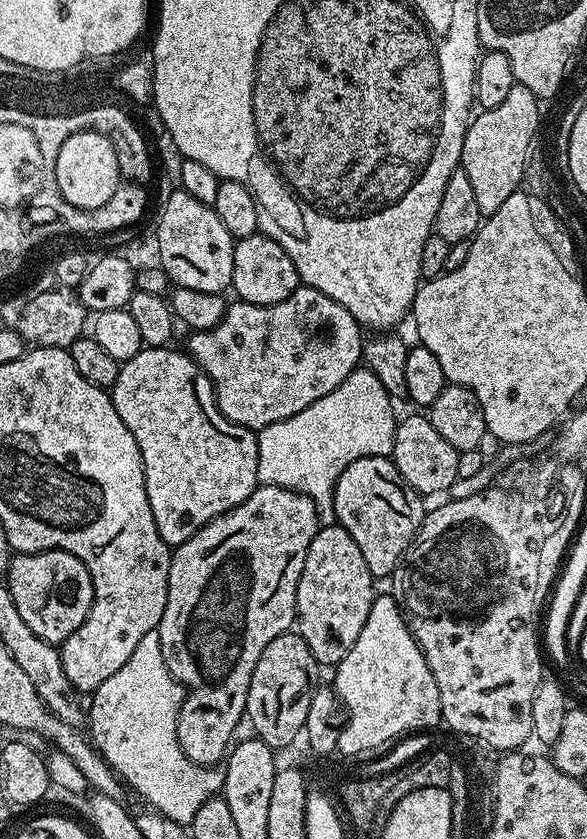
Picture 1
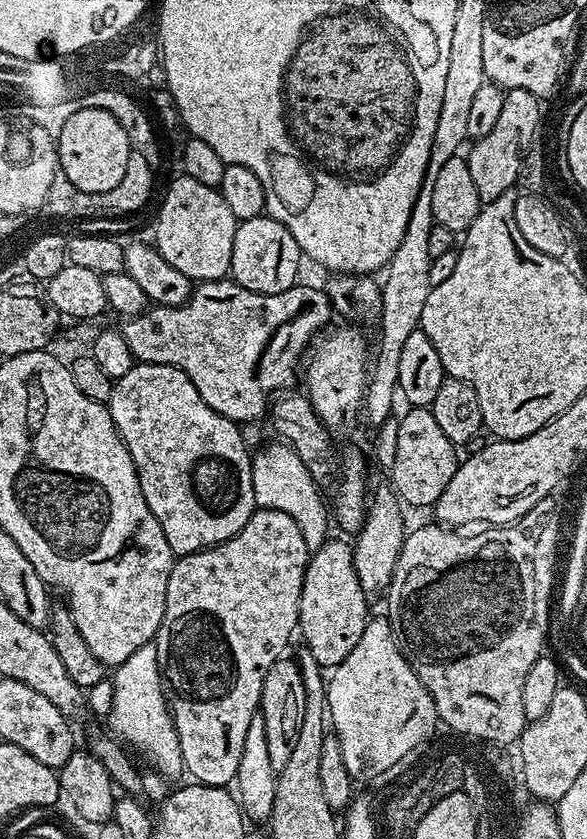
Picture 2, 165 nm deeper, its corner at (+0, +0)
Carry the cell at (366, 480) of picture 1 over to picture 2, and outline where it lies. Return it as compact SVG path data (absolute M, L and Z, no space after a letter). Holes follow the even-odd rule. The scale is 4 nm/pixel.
M285 390L279 393L269 403L267 419L272 419L272 428L280 435L277 437L281 441L291 442L294 445L296 453L308 467L308 472L315 478L317 485L325 493L328 491L332 495L330 508L334 513L335 523L337 520L349 534L355 534L364 525L366 493L370 488L368 464L354 445L335 444L332 441L333 433L318 419L307 395L303 391L296 391Z

